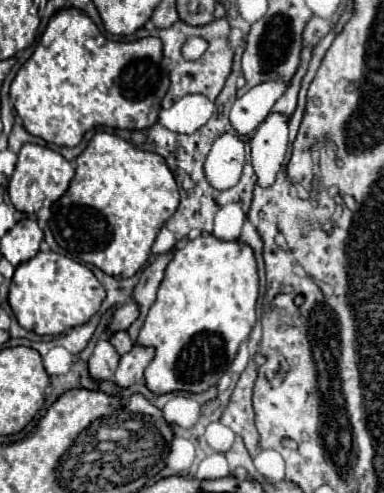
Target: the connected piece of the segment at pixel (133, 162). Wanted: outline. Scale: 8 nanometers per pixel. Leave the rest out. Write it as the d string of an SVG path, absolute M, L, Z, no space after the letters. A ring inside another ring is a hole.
M98 131L76 159L76 175L68 187L68 193L62 195L56 205L52 205L50 229L56 243L68 253L76 255L82 263L92 263L102 269L106 275L116 279L132 277L150 257L150 247L162 229L162 225L178 209L178 185L168 169L164 157L142 151L128 141L120 139L114 133Z

